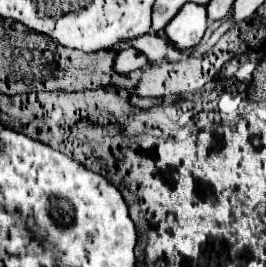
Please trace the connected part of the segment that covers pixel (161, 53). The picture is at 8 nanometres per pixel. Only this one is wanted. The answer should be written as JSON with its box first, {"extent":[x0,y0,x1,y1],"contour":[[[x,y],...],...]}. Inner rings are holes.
{"extent":[109,33,169,63],"contour":[[[145,33],[145,37],[135,37],[133,41],[119,41],[117,45],[111,45],[109,51],[123,51],[123,49],[137,49],[141,55],[145,55],[151,63],[155,63],[157,59],[163,59],[167,57],[167,51],[169,51],[169,45],[165,45],[167,41],[159,35],[151,35],[151,33]]]}

